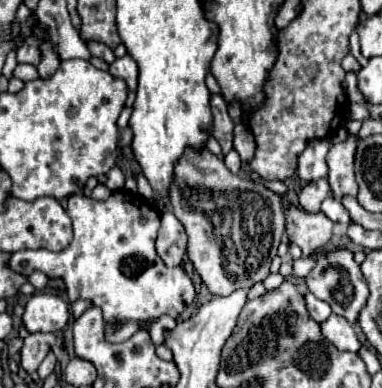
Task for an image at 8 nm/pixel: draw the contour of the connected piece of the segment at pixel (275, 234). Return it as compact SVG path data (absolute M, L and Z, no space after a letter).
M202 147L202 151L186 151L186 155L176 161L168 187L168 201L172 205L172 213L188 233L188 257L212 295L230 295L236 289L252 287L254 283L264 281L284 235L280 195L272 193L262 183L254 183L248 177L240 179L238 175L230 173L222 159Z

